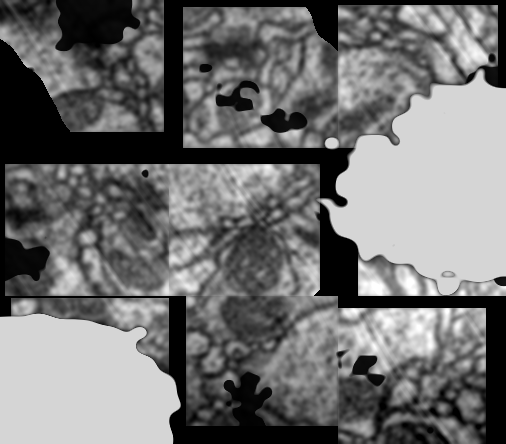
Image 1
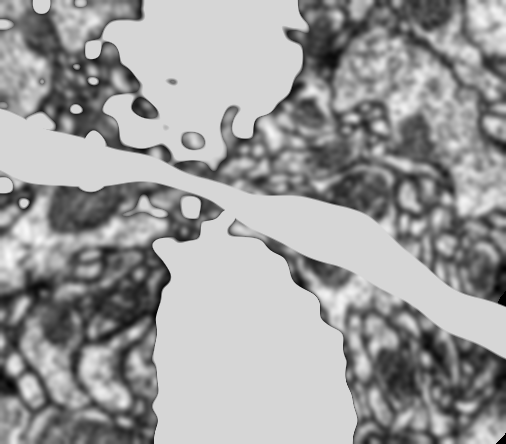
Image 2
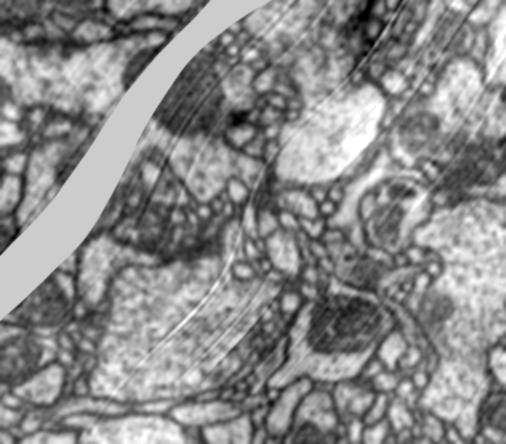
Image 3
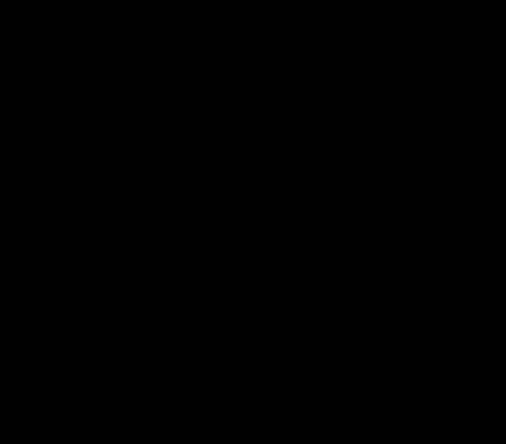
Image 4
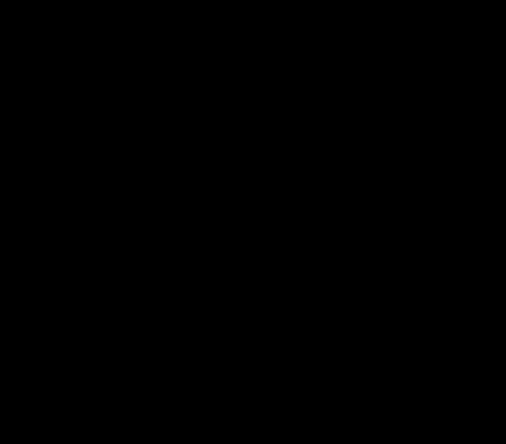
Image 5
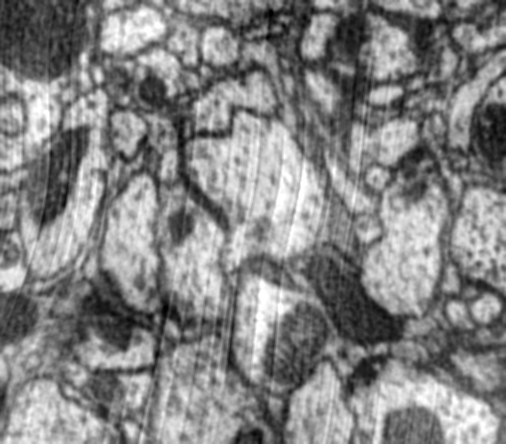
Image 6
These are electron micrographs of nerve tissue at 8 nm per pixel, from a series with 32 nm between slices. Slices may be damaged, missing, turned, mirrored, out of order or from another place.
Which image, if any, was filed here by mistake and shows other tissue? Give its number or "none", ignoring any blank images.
6

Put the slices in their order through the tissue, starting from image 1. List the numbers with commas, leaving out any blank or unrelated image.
1, 2, 3

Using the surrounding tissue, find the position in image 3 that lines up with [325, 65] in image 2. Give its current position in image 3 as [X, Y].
[447, 197]

